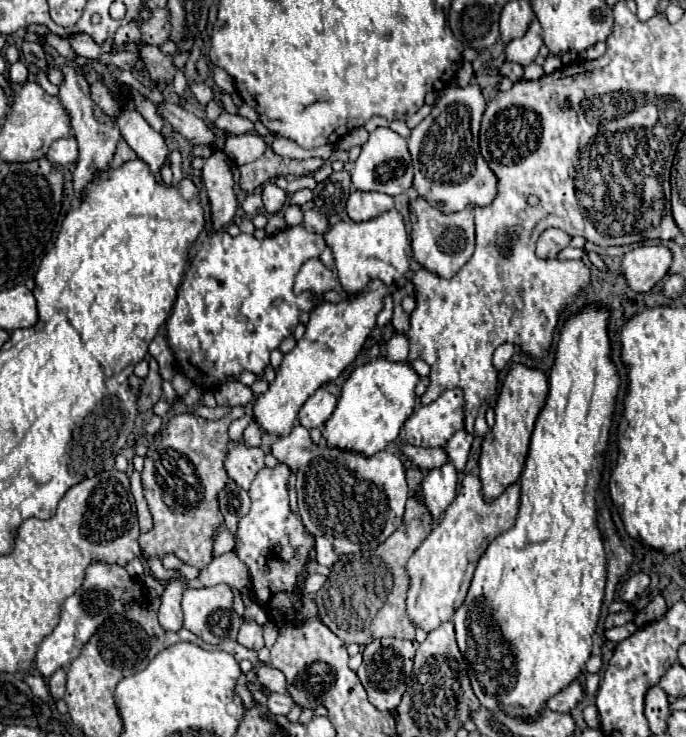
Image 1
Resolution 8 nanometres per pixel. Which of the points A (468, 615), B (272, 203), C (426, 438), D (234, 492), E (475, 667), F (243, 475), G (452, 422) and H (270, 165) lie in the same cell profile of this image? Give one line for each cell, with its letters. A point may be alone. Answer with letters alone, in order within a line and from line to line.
A E
B
C G
D
F
H

